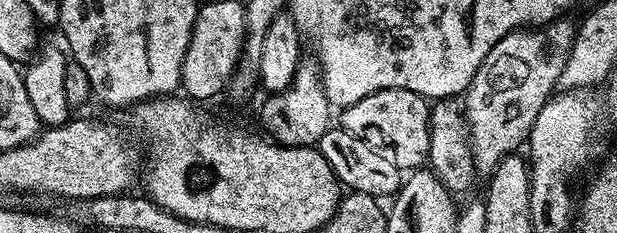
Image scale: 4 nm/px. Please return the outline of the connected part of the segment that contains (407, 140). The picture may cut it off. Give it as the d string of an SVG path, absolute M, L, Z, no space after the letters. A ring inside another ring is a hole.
M408 89L377 91L357 103L342 106L337 117L338 128L369 143L377 155L389 159L398 169L415 171L428 160L429 135L431 134L431 105L428 98Z

